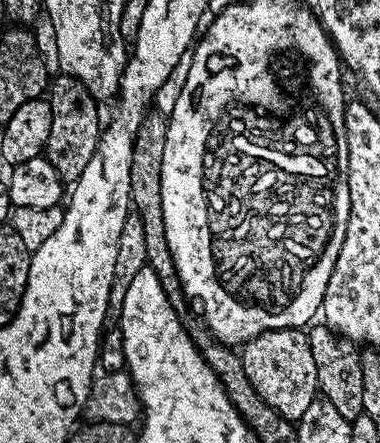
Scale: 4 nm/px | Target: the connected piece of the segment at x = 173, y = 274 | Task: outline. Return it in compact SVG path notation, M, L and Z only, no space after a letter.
M157 112L147 113L138 130L132 148L132 184L130 185L130 204L144 223L144 241L146 245L146 265L156 272L156 280L160 280L160 288L164 288L164 296L179 314L185 315L188 299L182 288L182 277L176 272L176 260L172 256L172 248L168 248L168 236L164 232L164 204L160 192L162 165L164 164L164 140L168 122Z

